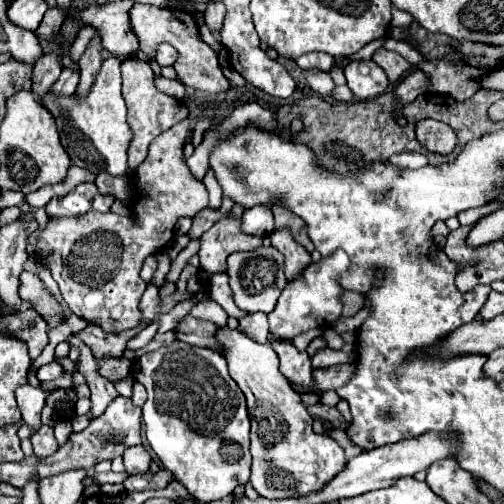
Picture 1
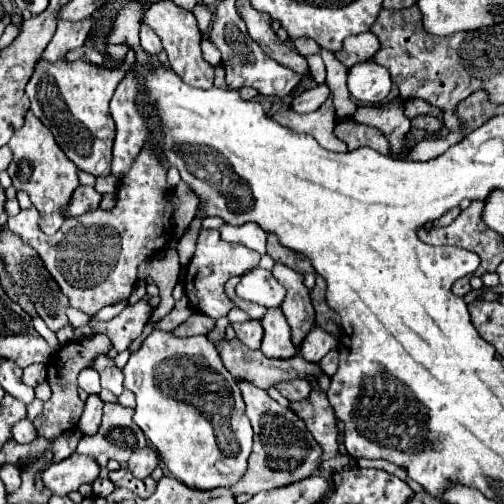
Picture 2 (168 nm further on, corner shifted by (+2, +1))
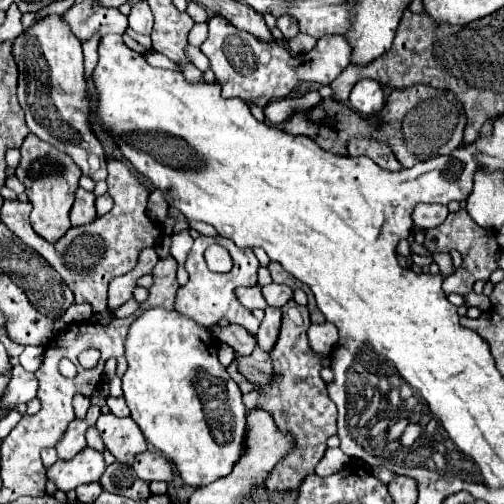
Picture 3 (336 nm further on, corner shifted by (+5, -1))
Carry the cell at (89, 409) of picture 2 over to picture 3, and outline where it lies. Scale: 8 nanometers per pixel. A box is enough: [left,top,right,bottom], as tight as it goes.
[55,405,101,461]

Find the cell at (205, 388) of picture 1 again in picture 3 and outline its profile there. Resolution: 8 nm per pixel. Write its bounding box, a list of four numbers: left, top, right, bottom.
[123,307,245,487]

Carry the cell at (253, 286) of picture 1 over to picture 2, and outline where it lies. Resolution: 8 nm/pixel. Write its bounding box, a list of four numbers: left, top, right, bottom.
[236,267,286,309]

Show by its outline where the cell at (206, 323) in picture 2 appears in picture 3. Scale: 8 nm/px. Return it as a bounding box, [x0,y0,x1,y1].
[209,325,255,355]

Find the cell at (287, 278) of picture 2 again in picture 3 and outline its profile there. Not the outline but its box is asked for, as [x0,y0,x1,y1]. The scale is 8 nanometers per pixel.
[257,301,337,491]

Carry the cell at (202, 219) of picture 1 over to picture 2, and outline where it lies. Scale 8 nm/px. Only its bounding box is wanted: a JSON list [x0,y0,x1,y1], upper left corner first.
[128,241,180,353]

